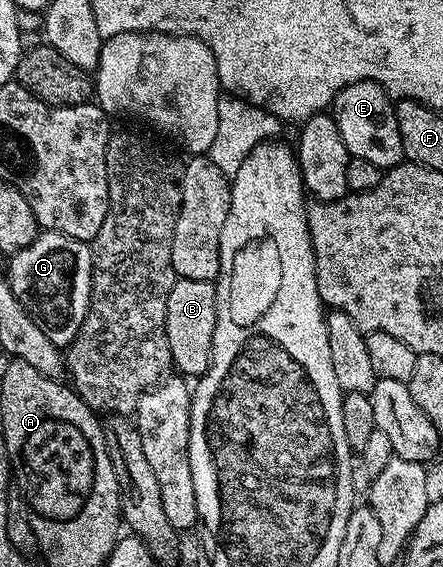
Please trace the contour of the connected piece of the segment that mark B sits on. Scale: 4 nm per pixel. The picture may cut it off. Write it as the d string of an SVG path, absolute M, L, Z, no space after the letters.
M178 278L171 286L171 294L167 294L165 329L167 330L167 342L171 346L172 367L182 377L196 378L202 376L209 369L216 321L216 283L212 280L182 280Z

